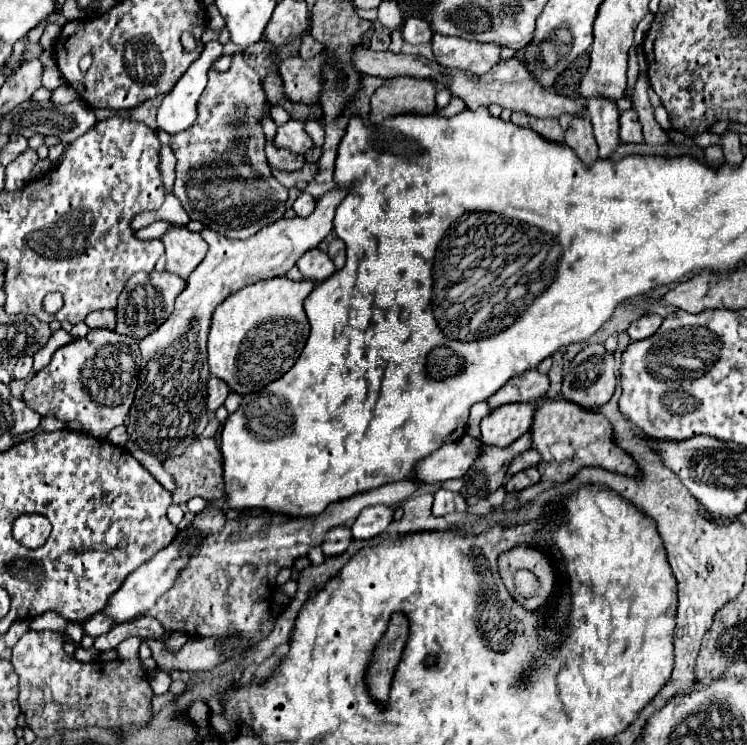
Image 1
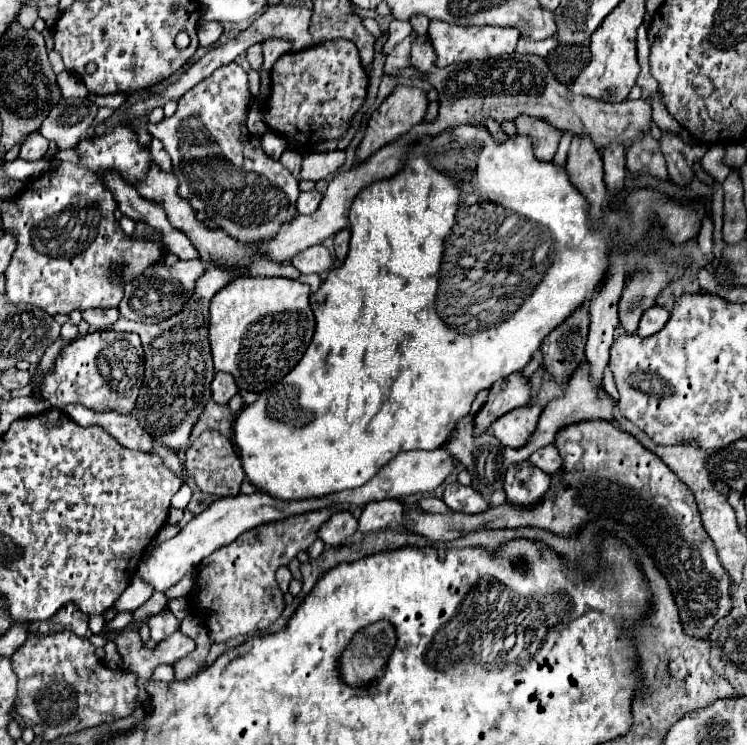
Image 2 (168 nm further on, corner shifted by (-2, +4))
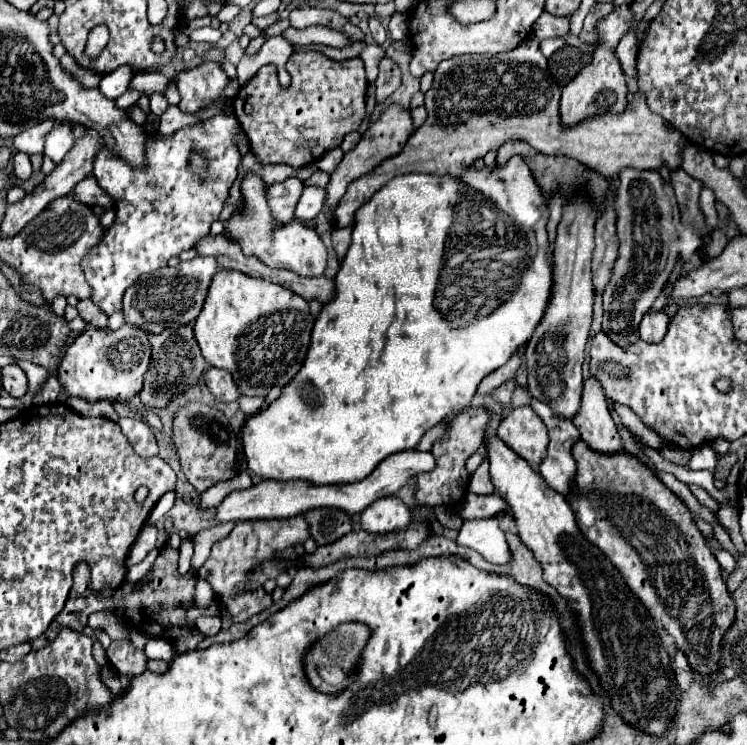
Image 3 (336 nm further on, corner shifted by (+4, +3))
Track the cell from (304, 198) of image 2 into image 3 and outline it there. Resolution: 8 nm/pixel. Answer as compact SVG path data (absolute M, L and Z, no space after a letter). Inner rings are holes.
M304 187L304 193L296 205L296 219L300 221L312 221L316 219L316 215L320 213L322 205L324 205L324 197L326 197L326 189L320 187Z

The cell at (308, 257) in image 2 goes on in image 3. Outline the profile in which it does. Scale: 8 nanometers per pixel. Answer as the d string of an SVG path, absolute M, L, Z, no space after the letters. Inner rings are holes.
M244 171L240 181L240 193L242 193L242 211L232 215L226 221L224 235L230 241L236 241L242 247L242 253L248 257L256 257L268 267L274 269L290 269L302 277L316 277L322 275L326 269L326 247L318 233L302 223L300 219L292 219L288 223L276 221L270 215L270 207L266 201L266 183L262 177L254 171Z

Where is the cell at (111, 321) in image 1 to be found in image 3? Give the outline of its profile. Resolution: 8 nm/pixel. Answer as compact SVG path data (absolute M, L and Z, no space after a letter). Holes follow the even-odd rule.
M90 299L78 301L76 309L78 309L80 317L82 317L86 323L90 323L90 325L94 325L94 327L108 327L108 315L106 315L104 311L96 309L96 305L94 305Z

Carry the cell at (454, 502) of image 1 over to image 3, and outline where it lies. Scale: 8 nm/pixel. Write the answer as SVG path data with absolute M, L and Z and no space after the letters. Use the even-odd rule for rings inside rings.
M466 493L466 499L460 507L460 517L462 519L488 519L506 511L508 511L508 505L502 501L498 493L492 493L492 495Z

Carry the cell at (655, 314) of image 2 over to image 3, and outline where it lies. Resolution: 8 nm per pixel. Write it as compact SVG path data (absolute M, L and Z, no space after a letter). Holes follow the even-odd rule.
M664 311L658 313L646 313L642 323L640 323L640 339L648 341L648 343L658 343L664 339L666 331L668 331L668 315Z

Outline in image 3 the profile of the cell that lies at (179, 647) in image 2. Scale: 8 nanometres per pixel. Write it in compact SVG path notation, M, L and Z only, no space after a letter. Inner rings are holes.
M114 641L108 647L106 655L108 655L108 661L112 663L112 667L118 671L118 675L136 677L146 671L144 651L134 649L134 645L130 641Z

